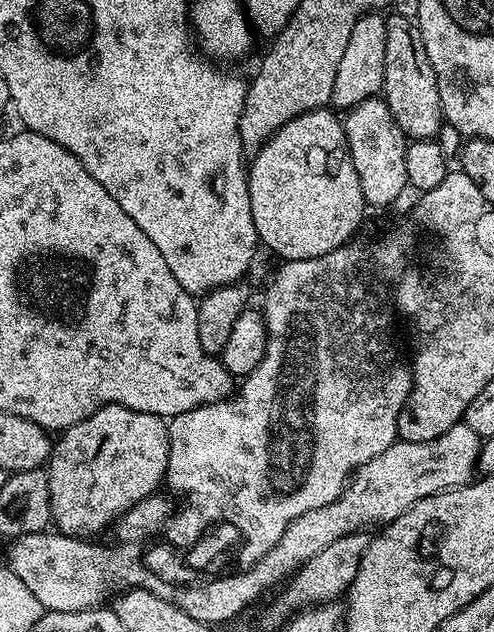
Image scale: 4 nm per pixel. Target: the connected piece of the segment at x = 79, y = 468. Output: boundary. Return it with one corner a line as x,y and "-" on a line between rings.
109,404
96,414
84,418
76,426
67,428
57,437
50,449
48,461
48,494
50,495
50,518
53,527
63,536
94,538
97,532
113,525
136,502
145,496
153,496
163,487
170,453
170,429
167,421
140,410

